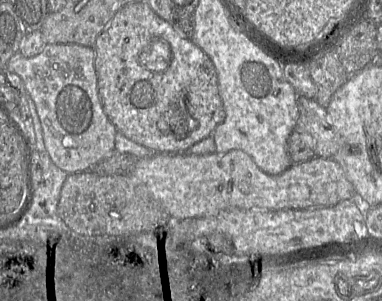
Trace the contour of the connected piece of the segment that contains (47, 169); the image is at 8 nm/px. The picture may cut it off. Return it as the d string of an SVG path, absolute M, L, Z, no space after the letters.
M47 150L40 154L42 179L35 187L32 204L21 220L25 225L39 225L43 218L57 215L60 192L69 175L53 163Z

